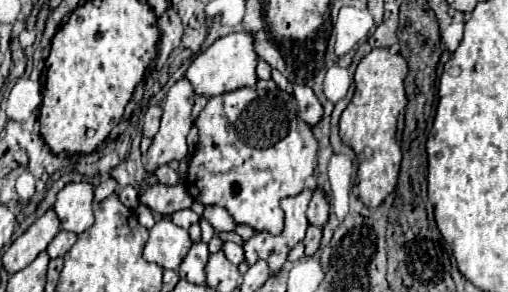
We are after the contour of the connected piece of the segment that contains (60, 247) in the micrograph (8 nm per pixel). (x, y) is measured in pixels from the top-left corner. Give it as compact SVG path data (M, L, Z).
M61 230L61 232L51 240L51 244L47 246L49 258L53 260L53 258L59 258L59 256L65 256L65 254L71 250L71 246L75 244L75 240L77 240L75 234Z

